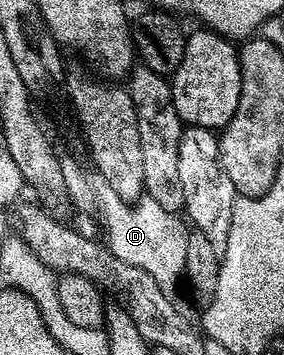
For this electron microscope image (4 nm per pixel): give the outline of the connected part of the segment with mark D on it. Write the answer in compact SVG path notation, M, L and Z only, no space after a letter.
M102 187L100 191L101 193L97 196L97 208L101 211L101 218L105 222L105 230L109 234L107 248L112 259L114 261L121 260L117 262L151 274L151 278L155 278L155 282L159 282L162 290L170 294L176 293L177 283L181 284L185 275L184 263L187 259L188 231L187 226L180 220L182 217L178 213L168 213L167 210L163 210L155 198L146 194L142 195L140 200L130 202L119 198L119 194L115 194L109 188Z

